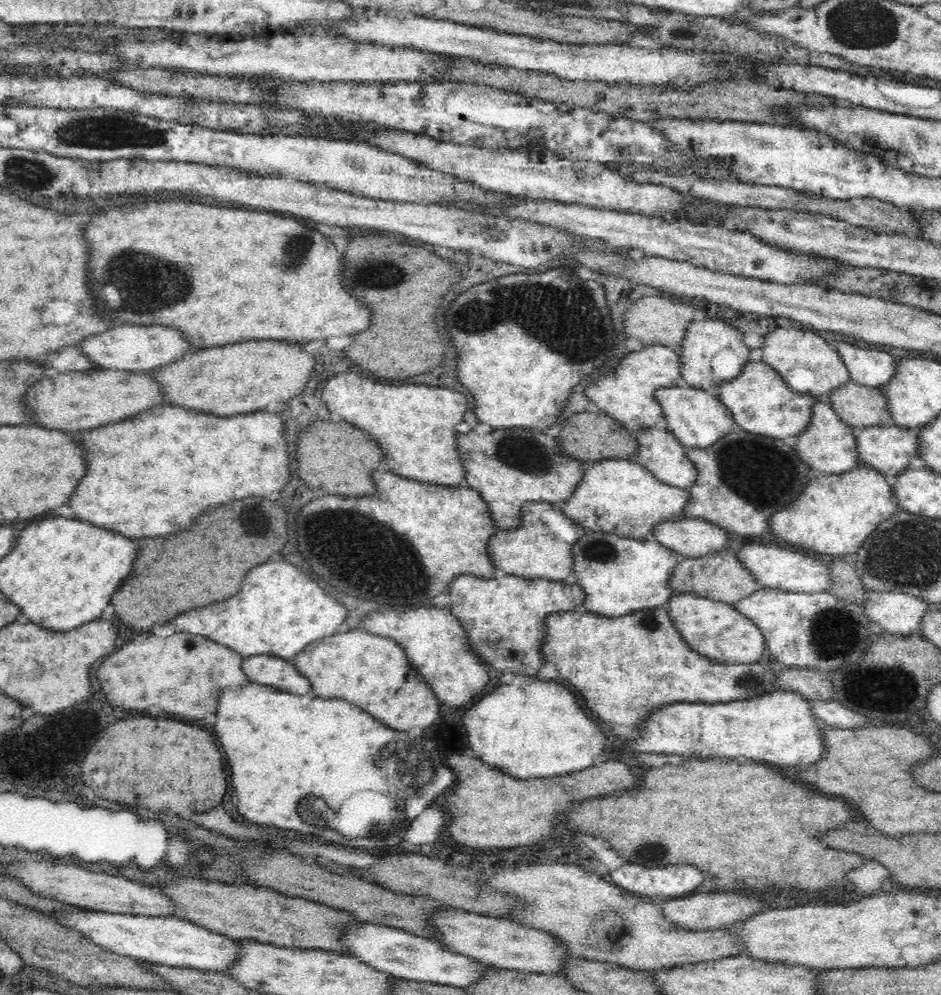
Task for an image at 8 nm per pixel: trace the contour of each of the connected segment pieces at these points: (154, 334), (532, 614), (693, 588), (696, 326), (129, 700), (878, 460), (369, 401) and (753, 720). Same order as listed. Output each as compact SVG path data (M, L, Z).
M116 326L84 340L80 348L90 364L98 368L146 372L164 366L164 362L174 362L188 350L188 344L176 334L176 330L168 330L168 326Z
M501 573L492 578L458 575L452 578L447 590L451 599L447 608L460 621L466 636L465 648L472 649L488 676L494 678L505 671L536 676L545 664L537 648L544 635L544 618L556 610L578 608L584 599L578 584L566 585L548 578L520 578L518 575Z
M726 550L716 554L706 554L700 558L678 559L672 571L672 575L668 578L668 588L672 589L674 594L693 593L731 605L760 587L752 574L749 574L748 569L744 568L744 565L736 559L736 555L728 553Z
M707 318L706 320L700 320L700 322L690 322L688 329L684 332L684 340L682 340L680 346L677 347L677 349L681 349L681 351L678 352L681 365L680 384L694 388L717 387L717 385L720 385L721 382L718 382L718 378L712 374L712 358L714 358L720 350L724 350L724 348L734 350L742 366L749 362L748 346L744 343L740 330L736 330L734 326L730 326L730 324L726 324L726 322L720 322L720 320L716 320L716 318Z
M172 634L166 638L148 636L146 640L136 638L124 644L116 654L104 660L98 668L98 682L112 706L136 712L158 706L168 714L200 720L216 712L222 688L248 683L242 660L240 654L228 650L227 646L196 638L194 634Z
M878 424L856 429L856 454L860 464L876 469L886 482L893 486L900 470L917 463L917 438L916 431L898 426L896 424Z
M338 374L324 384L322 400L328 404L330 412L338 412L340 416L344 416L346 422L364 430L378 442L384 462L394 474L440 486L464 484L464 467L460 465L460 458L456 456L456 424L463 421L462 416L466 412L466 398L462 394L450 388L436 388L436 386L426 386L426 384L384 386L368 378L362 378L358 374Z
M775 688L754 698L730 702L682 702L660 707L640 726L640 738L626 744L632 752L724 756L725 760L746 756L780 766L812 764L820 758L822 724L814 720L811 703L800 693Z

